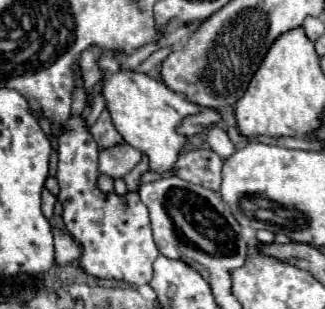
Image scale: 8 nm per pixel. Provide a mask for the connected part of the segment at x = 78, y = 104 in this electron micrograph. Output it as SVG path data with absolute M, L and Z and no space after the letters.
M81 85L81 87L75 87L75 89L73 89L73 107L71 107L73 115L81 115L81 113L83 113L85 101L87 101L87 91L85 91L85 87L83 87L83 85Z

